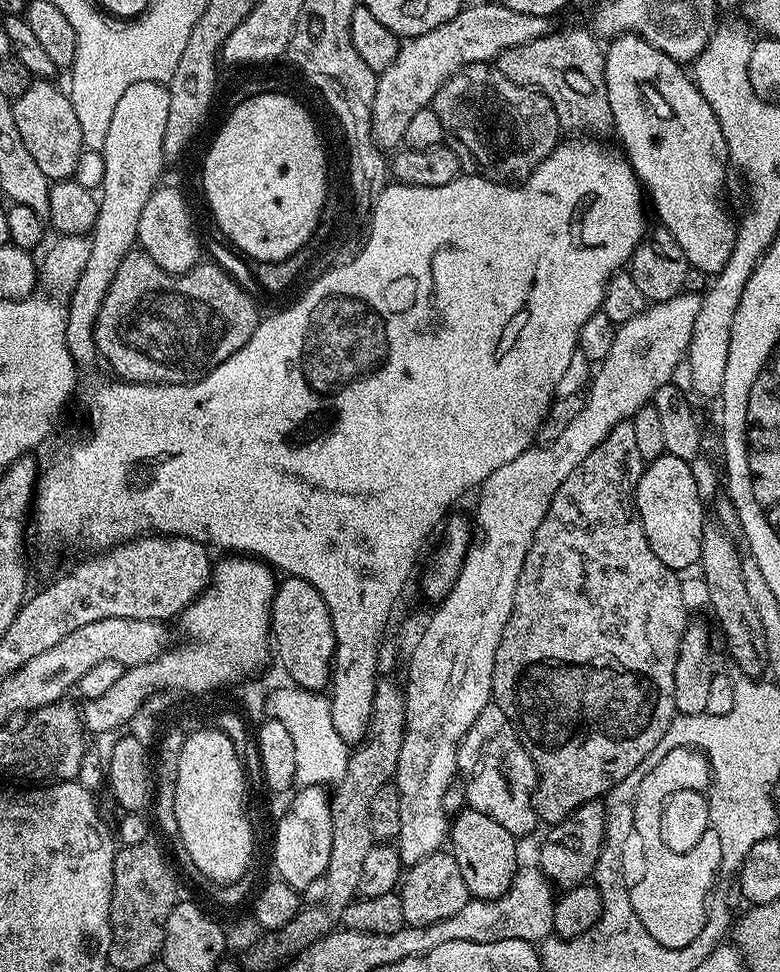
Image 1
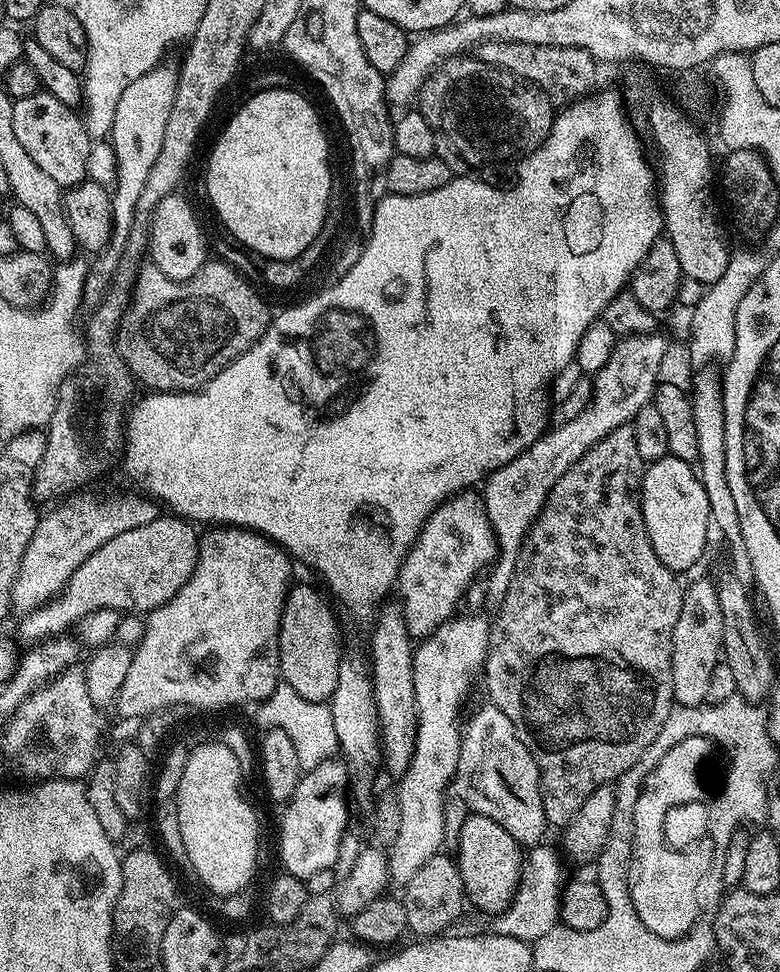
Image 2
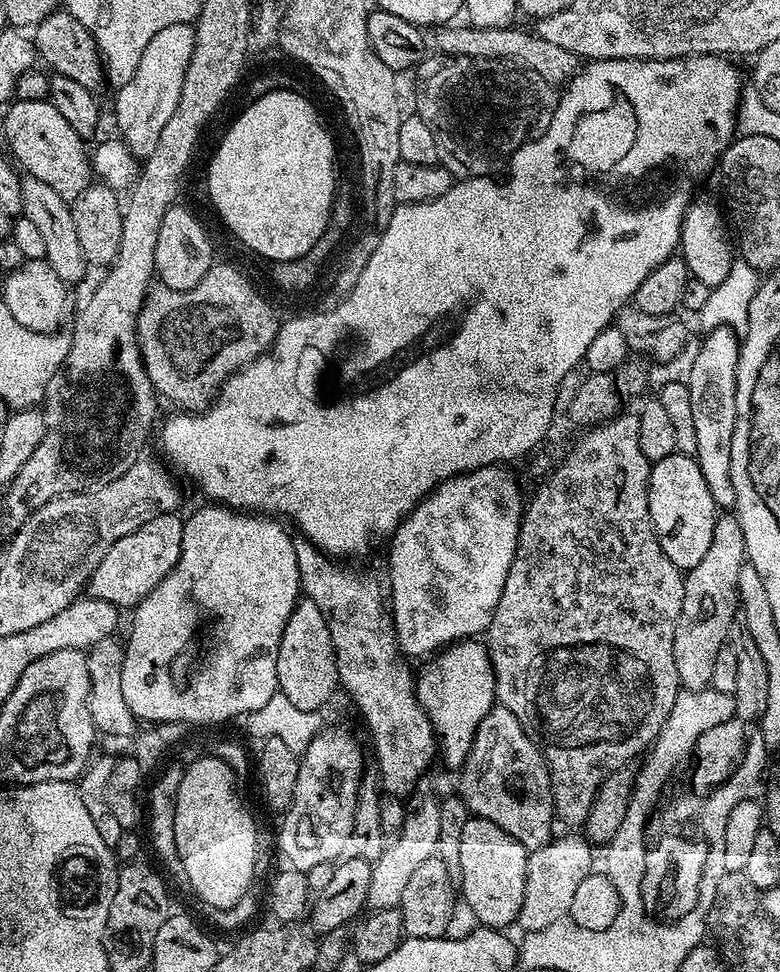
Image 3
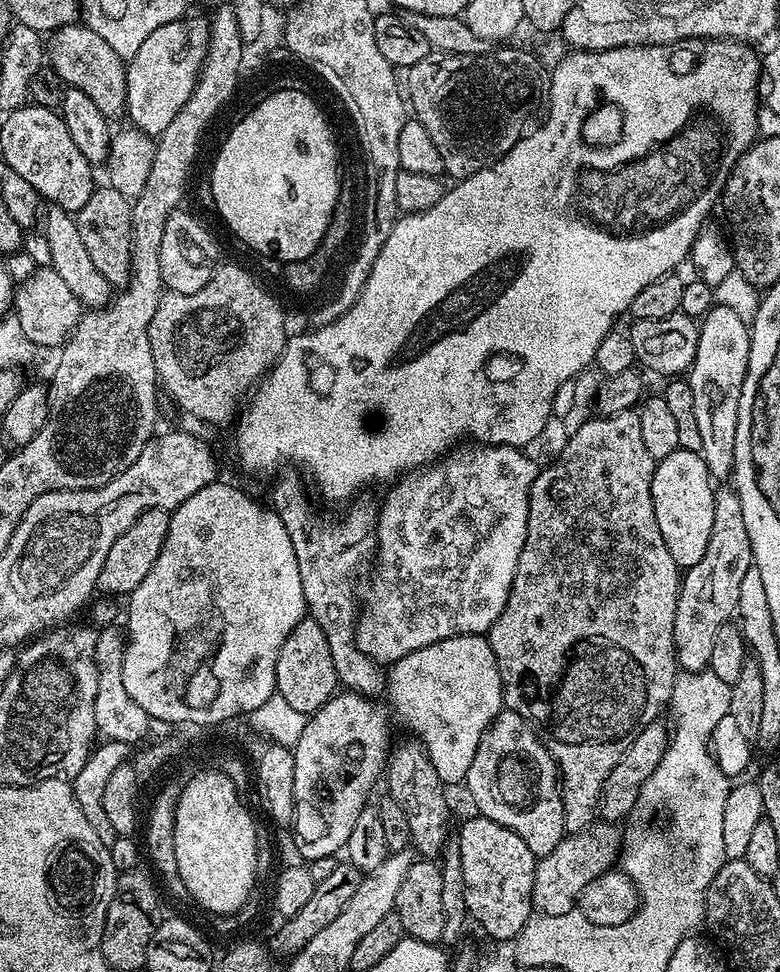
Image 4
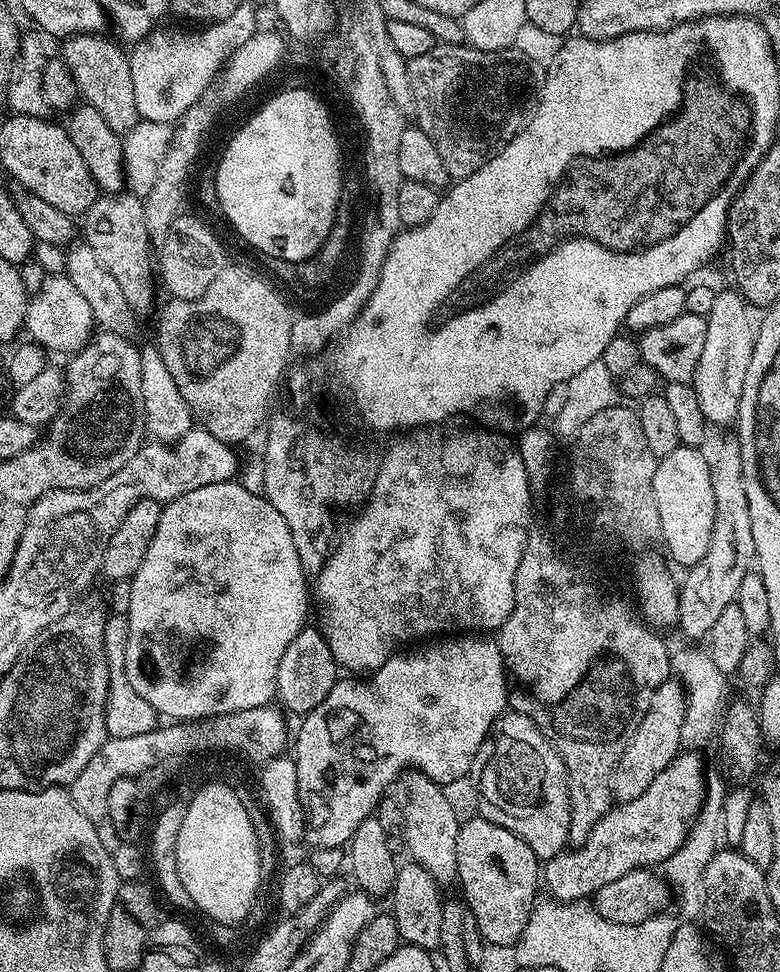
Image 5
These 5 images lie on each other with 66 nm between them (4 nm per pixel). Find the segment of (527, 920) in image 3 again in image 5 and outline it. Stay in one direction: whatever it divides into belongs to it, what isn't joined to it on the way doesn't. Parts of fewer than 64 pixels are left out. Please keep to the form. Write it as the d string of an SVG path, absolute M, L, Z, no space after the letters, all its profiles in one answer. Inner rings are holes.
M681 751L670 766L666 766L650 786L646 786L646 794L634 798L634 802L613 806L598 826L594 826L584 844L560 852L552 860L543 861L543 891L548 891L545 893L557 902L584 902L595 897L606 882L614 882L635 868L648 870L661 865L675 854L684 845L688 830L706 799L704 764L696 756L699 755L695 751Z

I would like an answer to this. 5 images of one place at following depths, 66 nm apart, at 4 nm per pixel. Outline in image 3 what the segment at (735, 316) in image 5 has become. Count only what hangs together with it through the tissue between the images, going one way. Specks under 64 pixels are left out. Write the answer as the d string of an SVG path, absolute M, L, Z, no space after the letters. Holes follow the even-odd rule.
M725 326L708 332L703 338L705 340L690 364L688 376L686 375L697 433L698 450L695 457L716 506L730 510L736 504L730 478L730 442L733 441L734 420L737 417L737 364L741 343L737 333Z

